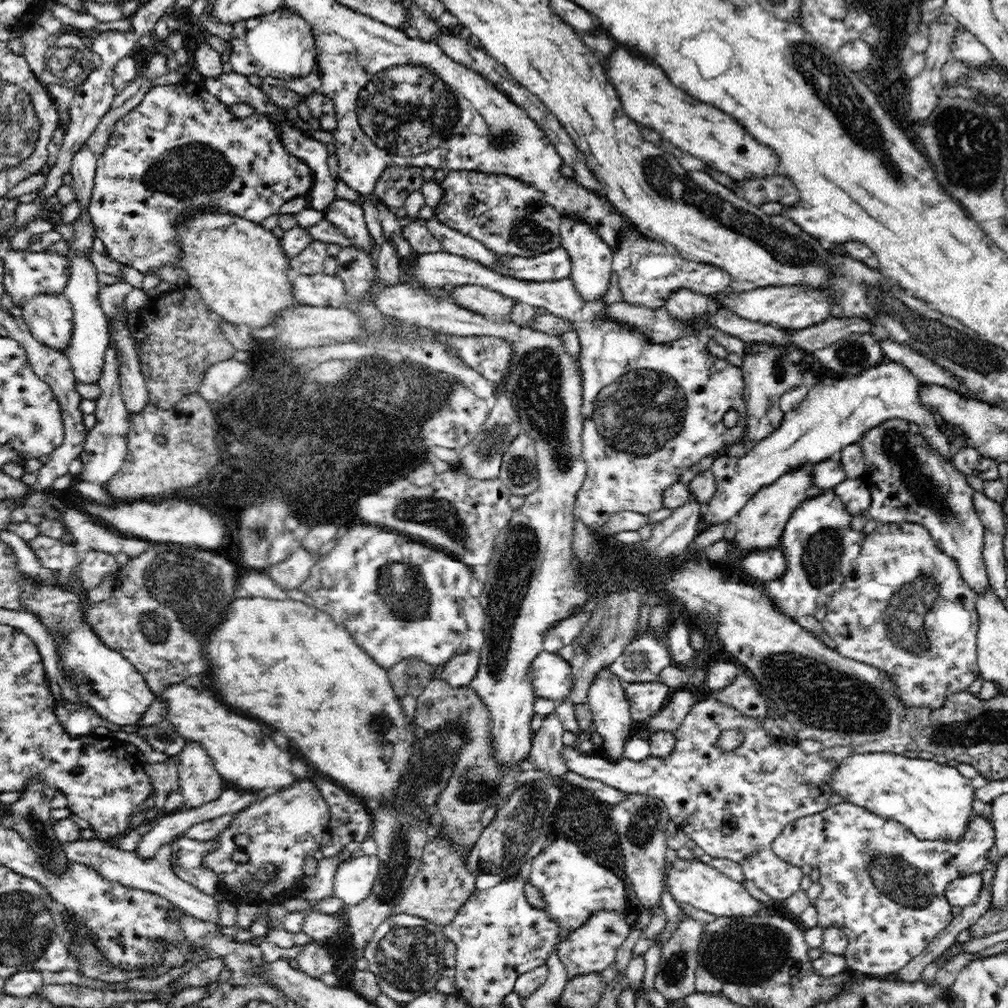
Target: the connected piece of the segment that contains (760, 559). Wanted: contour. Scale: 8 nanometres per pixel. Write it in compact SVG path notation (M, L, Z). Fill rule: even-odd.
M778 549L764 550L764 553L753 553L744 561L744 568L761 581L777 581L788 572L786 559Z

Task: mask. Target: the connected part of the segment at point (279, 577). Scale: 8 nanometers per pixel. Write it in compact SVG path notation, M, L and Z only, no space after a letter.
M299 546L293 554L290 554L278 564L265 569L266 574L284 591L298 589L310 575L312 566L319 561L316 554L308 553L307 548Z

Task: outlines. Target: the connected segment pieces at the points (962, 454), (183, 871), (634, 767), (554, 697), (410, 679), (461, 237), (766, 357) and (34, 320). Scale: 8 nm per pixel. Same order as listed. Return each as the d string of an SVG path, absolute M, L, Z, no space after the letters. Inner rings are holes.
M974 447L956 448L953 463L965 476L976 476L983 481L1001 479L998 462L981 455Z
M177 838L171 843L171 865L174 874L198 888L202 892L214 895L218 890L218 875L209 868L203 866L203 858L206 853L218 846L216 840L208 841L190 840L190 838Z
M714 692L696 702L673 733L676 737L675 749L666 758L651 754L638 762L626 758L614 762L597 752L582 753L572 746L565 746L562 757L568 770L584 778L602 781L605 785L628 794L644 794L663 800L671 820L679 830L685 832L708 856L737 862L742 867L745 878L770 898L782 901L798 892L804 872L800 866L780 858L772 846L788 825L829 807L827 800L833 792L828 782L838 762L824 759L818 753L805 754L792 739L784 740L769 735L758 719L741 715L738 710L721 704ZM732 729L742 731L742 744L728 752L722 751L716 746L716 742L723 737L725 731Z
M540 652L533 658L528 674L536 697L556 703L570 697L573 688L571 666L560 655Z
M405 658L387 670L388 680L399 699L406 695L419 697L435 672L436 666L416 658Z
M434 217L430 220L415 218L415 221L432 231L432 235L442 243L444 252L479 262L486 269L494 268L494 264L500 262L500 255L486 248L480 241L445 226Z
M747 343L747 349L742 360L741 371L745 382L744 398L746 401L746 436L740 440L761 441L770 436L776 430L783 419L779 407L780 397L796 386L812 384L814 378L810 374L798 374L798 366L792 360L786 360L786 354L790 352L790 345L778 343Z
M42 292L24 299L20 306L31 335L48 348L64 353L73 334L73 310L69 301L58 293Z

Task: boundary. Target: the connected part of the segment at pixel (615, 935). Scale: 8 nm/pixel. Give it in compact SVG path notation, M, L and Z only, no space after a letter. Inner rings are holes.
M607 911L596 912L586 926L572 932L564 941L560 941L557 948L558 958L564 964L568 980L576 976L590 976L602 972L608 965L615 962L615 956L621 944L627 939L632 925L626 923L625 916L620 913Z

